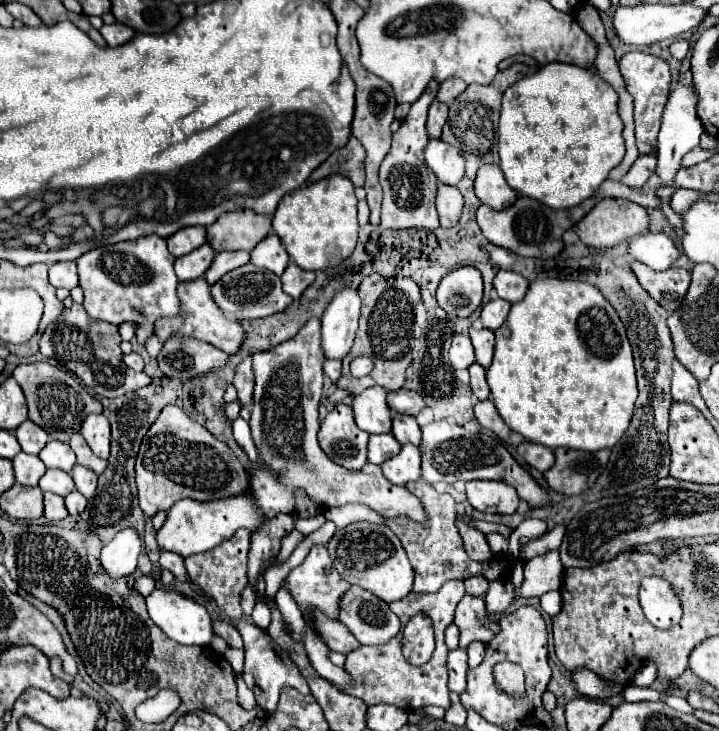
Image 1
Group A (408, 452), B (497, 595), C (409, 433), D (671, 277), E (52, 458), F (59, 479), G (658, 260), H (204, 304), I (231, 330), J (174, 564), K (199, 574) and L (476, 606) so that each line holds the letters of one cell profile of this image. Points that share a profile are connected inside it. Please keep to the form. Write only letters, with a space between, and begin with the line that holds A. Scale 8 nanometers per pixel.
A
B
C
D
E
F
G
H I
J
K
L

